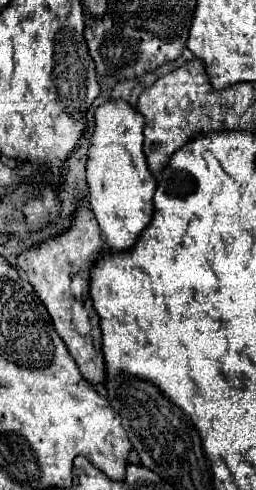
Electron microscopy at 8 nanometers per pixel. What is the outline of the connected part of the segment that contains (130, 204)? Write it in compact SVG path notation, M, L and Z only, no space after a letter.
M109 100L95 112L93 146L87 160L89 204L99 222L103 240L111 252L125 252L135 246L141 232L153 218L155 178L143 154L143 118L125 102Z

